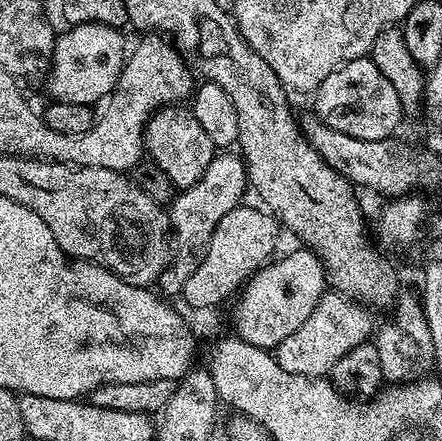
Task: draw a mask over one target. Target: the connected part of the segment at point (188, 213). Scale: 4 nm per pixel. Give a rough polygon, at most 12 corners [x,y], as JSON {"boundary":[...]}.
{"boundary":[[215,153],[168,206],[176,261],[156,283],[181,295],[216,224],[248,194],[241,153]]}

